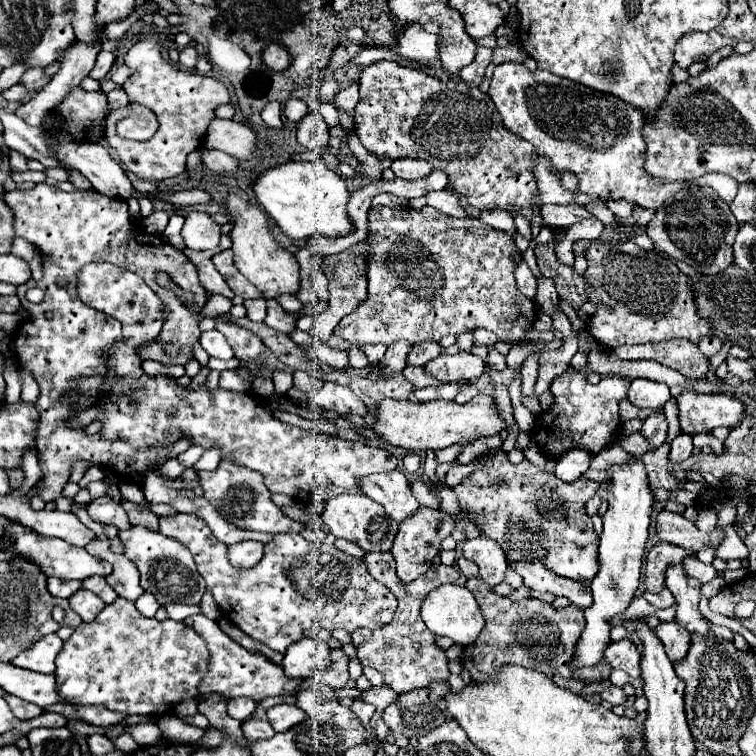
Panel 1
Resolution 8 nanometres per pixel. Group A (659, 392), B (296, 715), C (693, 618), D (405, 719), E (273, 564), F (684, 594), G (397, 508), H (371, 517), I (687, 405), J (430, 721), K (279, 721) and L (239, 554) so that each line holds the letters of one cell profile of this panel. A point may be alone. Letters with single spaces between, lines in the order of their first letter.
A
B K
C F
D J
E
G
H
I
L

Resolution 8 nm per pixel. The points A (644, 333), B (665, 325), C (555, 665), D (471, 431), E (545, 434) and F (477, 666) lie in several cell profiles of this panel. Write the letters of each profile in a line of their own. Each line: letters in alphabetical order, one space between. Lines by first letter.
A B
C F
D
E

